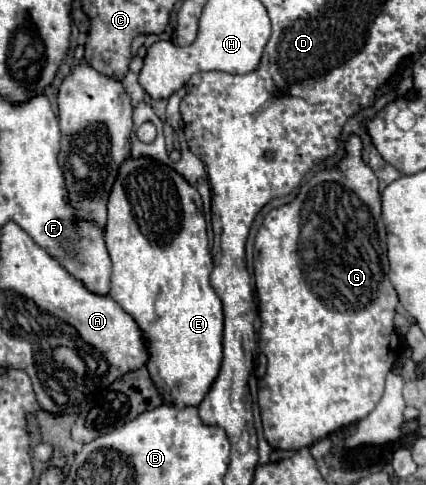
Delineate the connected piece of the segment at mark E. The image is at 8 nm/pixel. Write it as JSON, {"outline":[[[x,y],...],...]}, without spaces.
{"outline":[[[147,156],[127,158],[111,188],[107,212],[105,242],[113,260],[111,298],[135,318],[145,334],[147,348],[151,350],[151,362],[147,362],[147,368],[151,378],[155,378],[155,386],[159,386],[159,392],[163,394],[163,402],[179,408],[199,406],[211,388],[223,358],[223,310],[221,300],[209,282],[213,260],[205,232],[201,196],[171,166]]]}

